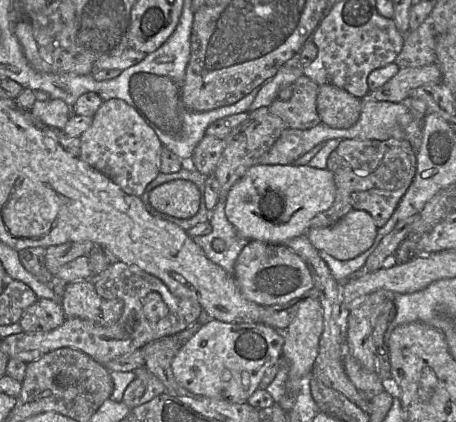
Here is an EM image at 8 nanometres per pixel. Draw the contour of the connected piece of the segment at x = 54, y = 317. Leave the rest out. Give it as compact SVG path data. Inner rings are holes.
M39 298L25 310L19 323L23 332L48 332L61 326L65 319L59 301Z

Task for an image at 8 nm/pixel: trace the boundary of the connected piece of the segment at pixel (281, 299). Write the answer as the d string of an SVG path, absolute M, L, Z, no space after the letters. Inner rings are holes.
M250 241L240 252L233 277L243 296L260 306L282 305L299 298L313 288L313 278L299 255L284 244Z

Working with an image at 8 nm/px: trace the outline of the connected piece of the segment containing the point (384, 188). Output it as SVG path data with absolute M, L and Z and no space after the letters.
M343 138L327 160L336 186L331 207L311 219L309 229L335 224L352 209L370 214L377 228L386 224L406 194L416 172L416 153L408 140L357 140Z

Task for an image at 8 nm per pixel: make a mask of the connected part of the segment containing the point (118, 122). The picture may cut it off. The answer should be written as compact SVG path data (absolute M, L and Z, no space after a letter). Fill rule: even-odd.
M113 98L103 101L92 116L90 127L81 134L80 141L81 154L79 158L110 178L129 195L142 196L147 185L160 173L162 143L138 111L121 99Z

